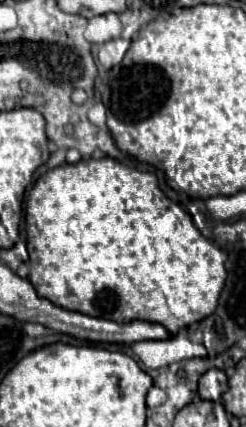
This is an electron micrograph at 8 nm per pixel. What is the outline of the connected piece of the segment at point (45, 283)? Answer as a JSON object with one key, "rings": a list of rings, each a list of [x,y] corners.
{"rings":[[[103,157],[103,159],[83,159],[75,165],[61,165],[45,175],[39,177],[39,181],[30,189],[24,209],[25,231],[27,234],[27,251],[29,254],[29,281],[33,283],[35,291],[39,297],[49,299],[51,303],[59,303],[59,307],[69,309],[69,311],[79,311],[89,317],[99,317],[99,319],[111,319],[119,323],[129,323],[133,319],[141,321],[151,321],[151,323],[161,323],[169,333],[177,333],[183,325],[197,323],[205,317],[209,317],[219,301],[221,289],[225,285],[225,259],[227,255],[217,249],[207,237],[201,235],[201,231],[195,227],[191,215],[183,211],[177,203],[173,203],[161,191],[157,177],[153,173],[141,173],[137,169],[129,169],[127,165],[121,165],[117,159]]]}

